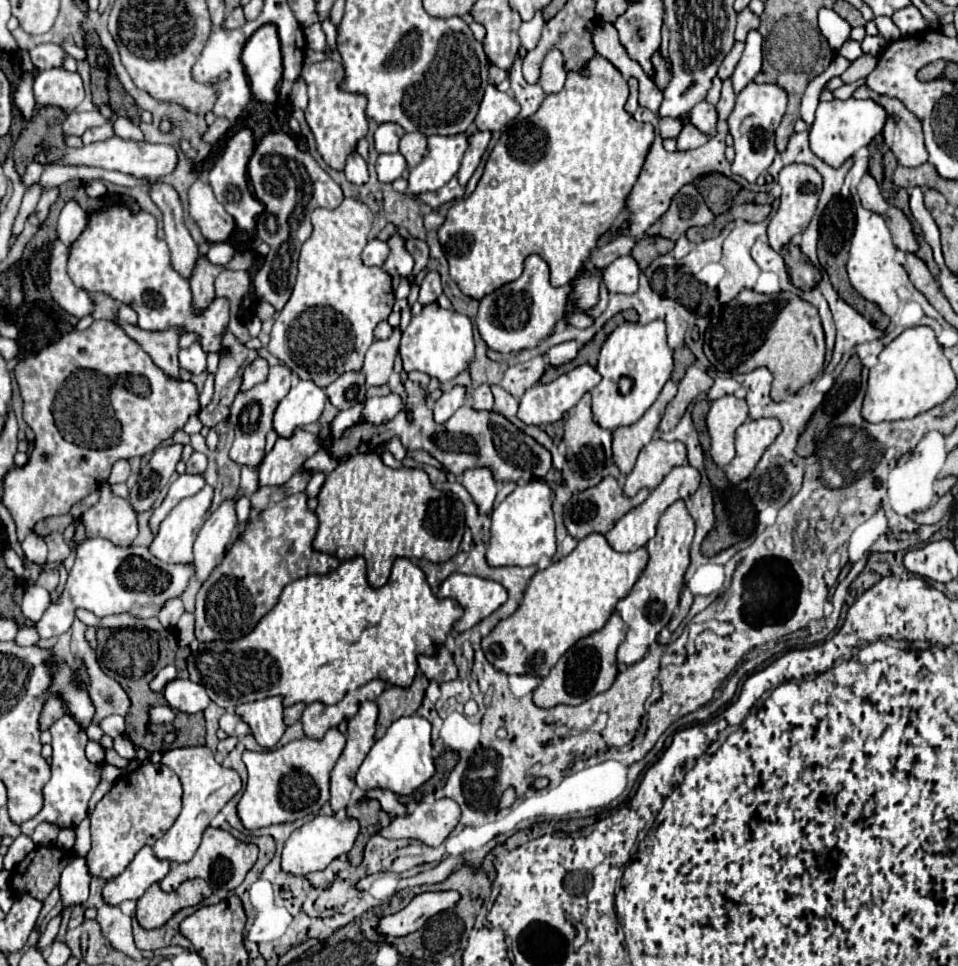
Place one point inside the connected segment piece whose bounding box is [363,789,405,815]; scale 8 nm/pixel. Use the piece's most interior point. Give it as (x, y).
(388, 801)

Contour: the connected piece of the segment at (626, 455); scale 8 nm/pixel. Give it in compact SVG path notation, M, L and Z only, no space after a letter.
M667 381L661 395L657 397L657 401L645 411L645 415L637 423L633 423L629 427L619 427L613 431L613 461L623 475L631 473L639 451L657 433L663 411L667 407L667 403L675 397L675 393L677 393L677 385L673 381Z

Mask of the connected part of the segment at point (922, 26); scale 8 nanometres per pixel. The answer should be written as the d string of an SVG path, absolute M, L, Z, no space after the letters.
M913 5L895 11L891 15L891 19L901 29L903 35L915 35L915 33L921 33L921 31L927 29L927 23L925 23L923 15Z

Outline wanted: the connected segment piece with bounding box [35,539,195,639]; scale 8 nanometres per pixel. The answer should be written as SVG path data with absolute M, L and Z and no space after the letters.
M87 539L79 545L75 553L75 565L67 577L67 585L59 605L51 605L41 621L35 625L43 639L59 637L69 631L75 609L83 607L93 611L97 617L129 613L137 619L157 617L161 607L173 599L181 597L187 589L189 579L195 575L191 563L163 563L149 553L147 547L117 547L107 539Z

